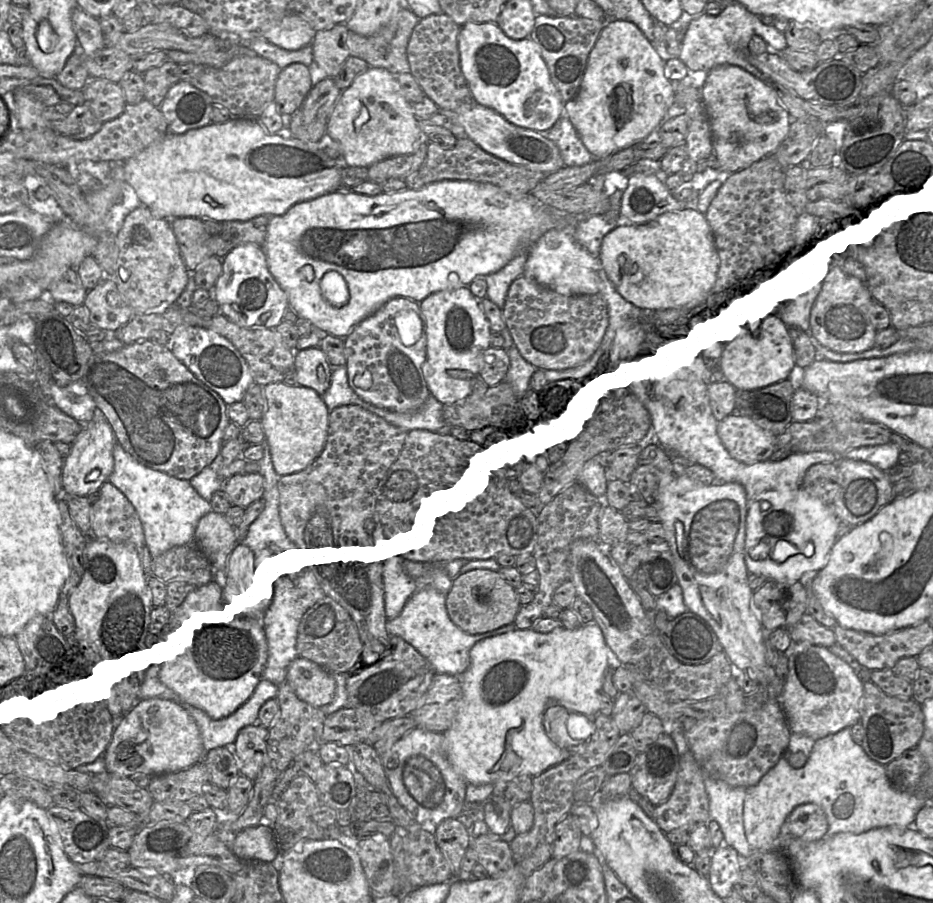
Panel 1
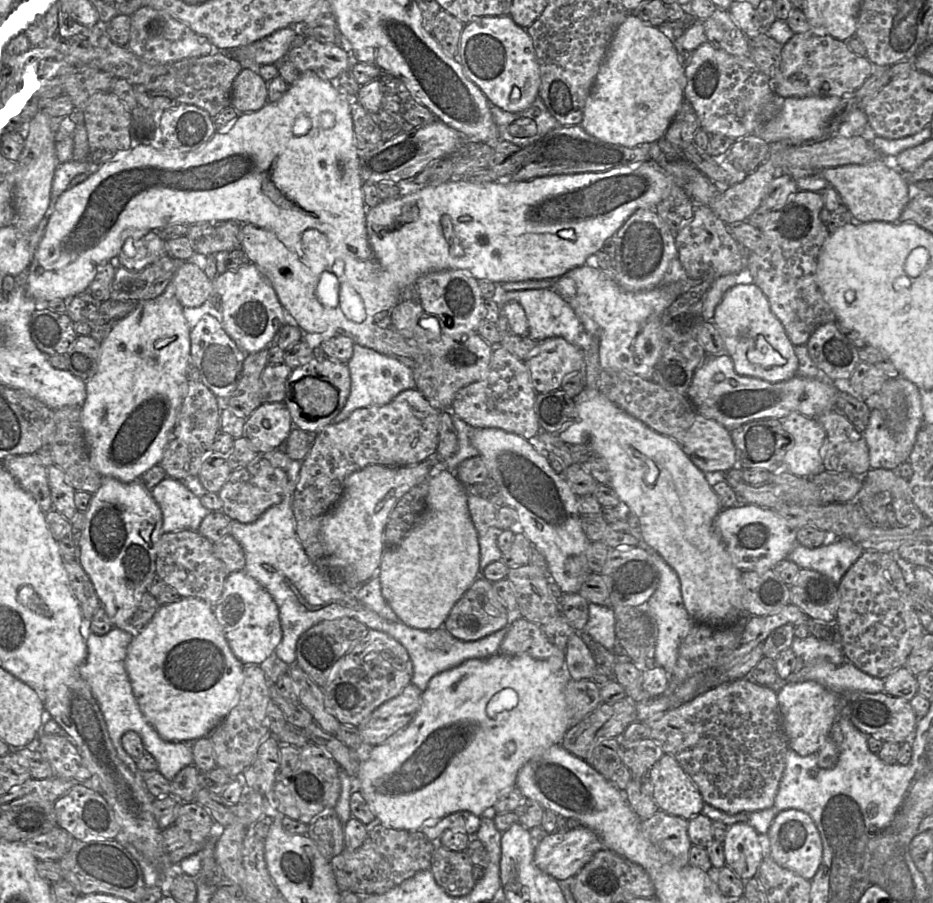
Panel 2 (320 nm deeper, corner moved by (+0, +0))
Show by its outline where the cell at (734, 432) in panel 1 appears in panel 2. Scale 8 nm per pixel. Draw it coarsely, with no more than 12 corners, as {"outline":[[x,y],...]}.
{"outline":[[698,412],[682,448],[703,473],[737,466],[730,430]]}

